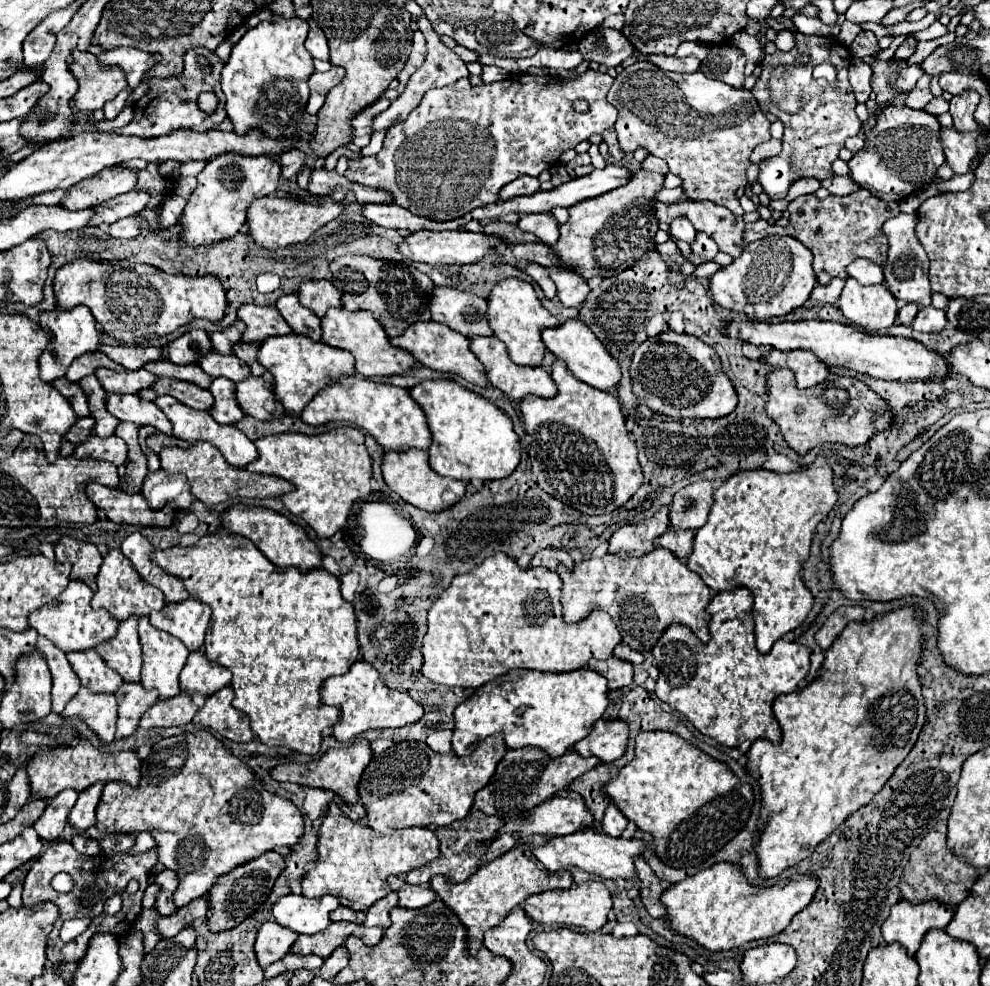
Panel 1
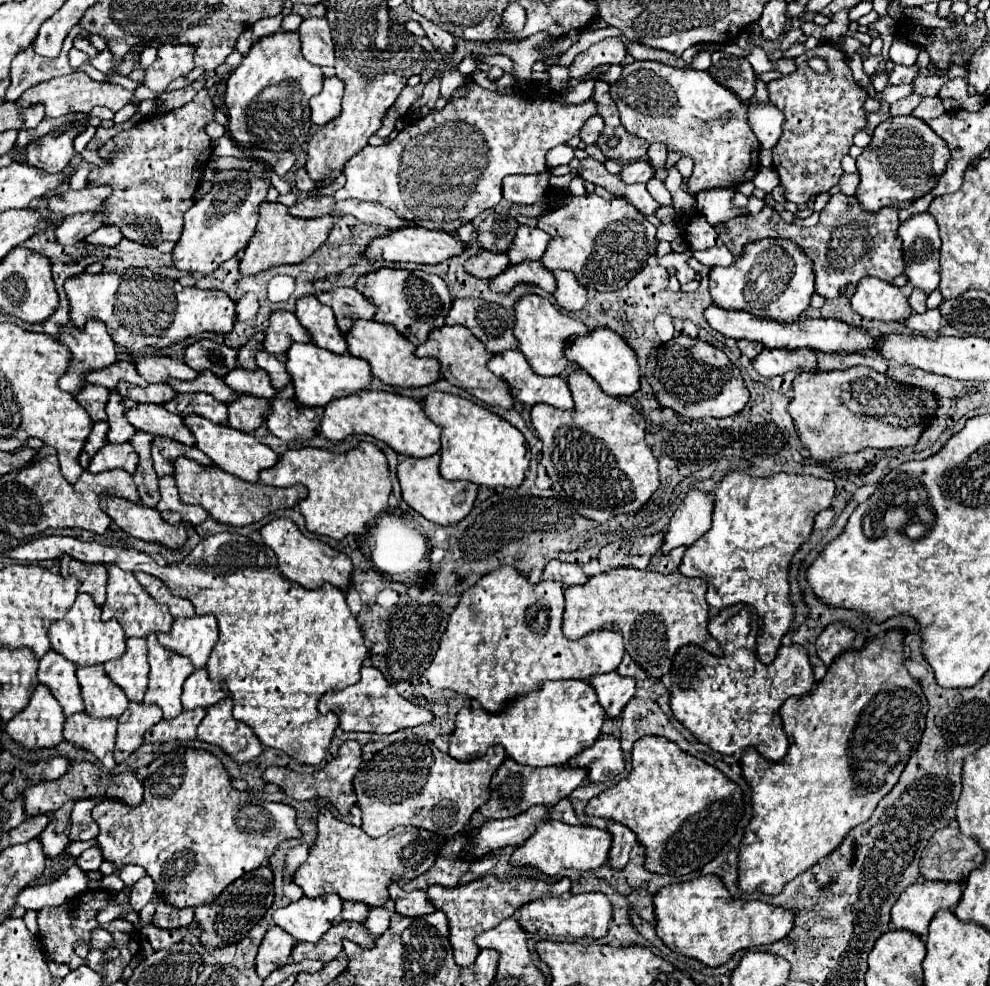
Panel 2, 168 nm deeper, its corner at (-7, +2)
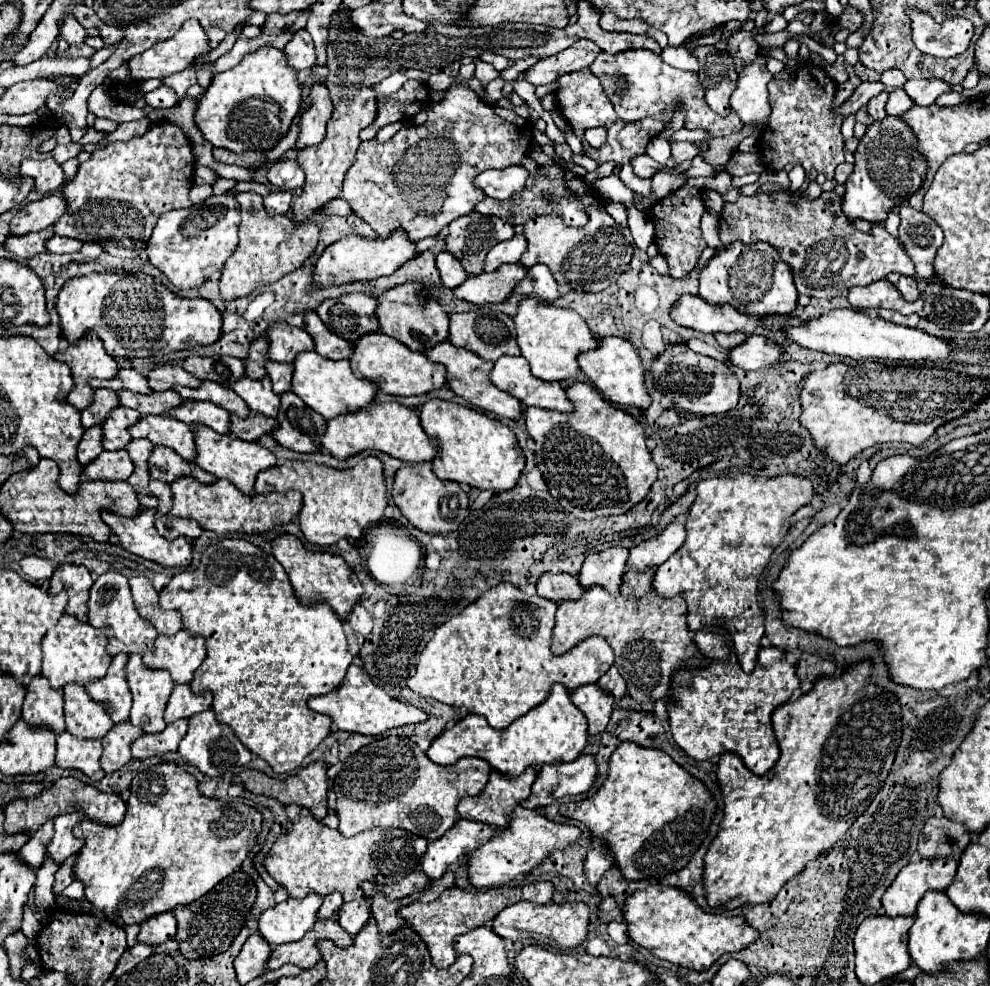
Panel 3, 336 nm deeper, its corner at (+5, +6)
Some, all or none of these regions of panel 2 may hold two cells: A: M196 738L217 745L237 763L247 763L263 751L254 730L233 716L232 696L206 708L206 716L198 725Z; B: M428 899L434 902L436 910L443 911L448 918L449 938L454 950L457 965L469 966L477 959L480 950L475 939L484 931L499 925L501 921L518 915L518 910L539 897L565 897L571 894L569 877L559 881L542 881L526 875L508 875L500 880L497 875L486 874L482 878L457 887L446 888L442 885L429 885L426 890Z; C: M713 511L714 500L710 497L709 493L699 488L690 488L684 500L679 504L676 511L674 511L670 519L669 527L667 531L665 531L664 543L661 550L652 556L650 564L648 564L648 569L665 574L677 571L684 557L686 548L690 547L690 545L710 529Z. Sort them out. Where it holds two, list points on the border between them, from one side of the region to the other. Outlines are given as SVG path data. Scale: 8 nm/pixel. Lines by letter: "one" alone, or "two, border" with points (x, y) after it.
A: one
B: one
C: two, border (686, 547), (684, 545), (675, 546), (665, 552), (661, 549)

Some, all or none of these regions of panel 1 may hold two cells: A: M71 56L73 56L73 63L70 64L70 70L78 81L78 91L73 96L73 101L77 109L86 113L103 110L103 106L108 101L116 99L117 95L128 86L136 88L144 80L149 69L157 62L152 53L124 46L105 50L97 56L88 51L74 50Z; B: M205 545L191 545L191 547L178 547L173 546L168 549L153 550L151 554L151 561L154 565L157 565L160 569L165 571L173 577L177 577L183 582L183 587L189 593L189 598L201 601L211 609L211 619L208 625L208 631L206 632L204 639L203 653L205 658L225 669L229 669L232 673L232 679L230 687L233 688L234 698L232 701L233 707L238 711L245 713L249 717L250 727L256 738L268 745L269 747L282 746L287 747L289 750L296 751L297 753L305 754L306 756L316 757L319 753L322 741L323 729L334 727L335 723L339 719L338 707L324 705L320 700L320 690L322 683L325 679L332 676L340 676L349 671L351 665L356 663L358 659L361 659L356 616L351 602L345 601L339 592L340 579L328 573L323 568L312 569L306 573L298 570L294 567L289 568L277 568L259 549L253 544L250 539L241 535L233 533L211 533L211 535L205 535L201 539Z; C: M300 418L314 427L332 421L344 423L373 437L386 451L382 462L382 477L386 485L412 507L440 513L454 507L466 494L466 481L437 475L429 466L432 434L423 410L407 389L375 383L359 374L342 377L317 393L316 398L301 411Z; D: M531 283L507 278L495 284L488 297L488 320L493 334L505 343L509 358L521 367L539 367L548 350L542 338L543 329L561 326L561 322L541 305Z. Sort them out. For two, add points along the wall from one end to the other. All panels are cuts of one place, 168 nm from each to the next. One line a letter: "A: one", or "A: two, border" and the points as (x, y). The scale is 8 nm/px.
A: two, border (96, 56), (96, 61), (102, 67), (118, 66), (123, 71), (128, 85)
B: one
C: two, border (427, 450), (409, 448), (407, 450), (388, 450), (386, 452)
D: one

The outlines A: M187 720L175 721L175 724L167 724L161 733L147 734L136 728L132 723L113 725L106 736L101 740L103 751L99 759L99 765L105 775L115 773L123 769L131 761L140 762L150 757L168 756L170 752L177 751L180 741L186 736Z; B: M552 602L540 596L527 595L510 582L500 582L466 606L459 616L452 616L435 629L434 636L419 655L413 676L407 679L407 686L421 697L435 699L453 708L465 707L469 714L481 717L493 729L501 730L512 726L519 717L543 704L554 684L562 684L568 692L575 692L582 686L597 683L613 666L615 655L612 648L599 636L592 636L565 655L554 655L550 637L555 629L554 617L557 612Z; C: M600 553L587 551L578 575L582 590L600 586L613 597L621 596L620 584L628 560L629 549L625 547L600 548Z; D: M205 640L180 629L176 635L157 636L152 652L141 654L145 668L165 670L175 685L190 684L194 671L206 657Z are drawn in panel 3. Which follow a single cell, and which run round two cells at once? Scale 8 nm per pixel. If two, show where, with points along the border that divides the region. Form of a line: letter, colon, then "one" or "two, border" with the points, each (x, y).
A: two, border (143, 733), (130, 746), (132, 760)
B: one
C: one
D: one

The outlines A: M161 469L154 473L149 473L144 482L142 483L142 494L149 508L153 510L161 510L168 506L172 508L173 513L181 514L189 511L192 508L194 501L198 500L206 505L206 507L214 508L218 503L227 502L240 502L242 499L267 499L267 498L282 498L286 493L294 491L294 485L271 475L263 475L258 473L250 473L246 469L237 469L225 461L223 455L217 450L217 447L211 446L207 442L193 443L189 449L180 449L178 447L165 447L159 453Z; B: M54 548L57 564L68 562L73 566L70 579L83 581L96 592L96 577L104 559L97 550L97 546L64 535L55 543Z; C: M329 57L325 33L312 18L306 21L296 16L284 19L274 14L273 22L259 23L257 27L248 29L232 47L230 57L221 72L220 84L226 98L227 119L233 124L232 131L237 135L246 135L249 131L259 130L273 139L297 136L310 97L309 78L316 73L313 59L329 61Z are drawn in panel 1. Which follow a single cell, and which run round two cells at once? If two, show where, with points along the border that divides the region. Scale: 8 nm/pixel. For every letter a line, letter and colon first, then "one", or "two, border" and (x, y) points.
A: two, border (161, 469), (173, 473), (181, 473), (188, 482), (190, 493), (196, 499)
B: one
C: two, border (306, 19), (308, 31), (303, 44), (314, 58)

